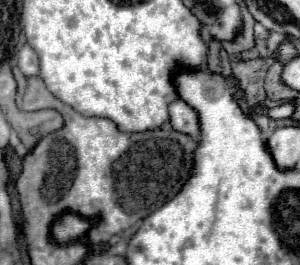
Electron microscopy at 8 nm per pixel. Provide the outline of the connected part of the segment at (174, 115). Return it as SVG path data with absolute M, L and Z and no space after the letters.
M184 100L172 102L170 124L172 124L174 130L190 134L192 138L200 136L200 118L198 118L198 112L192 106L188 106Z

